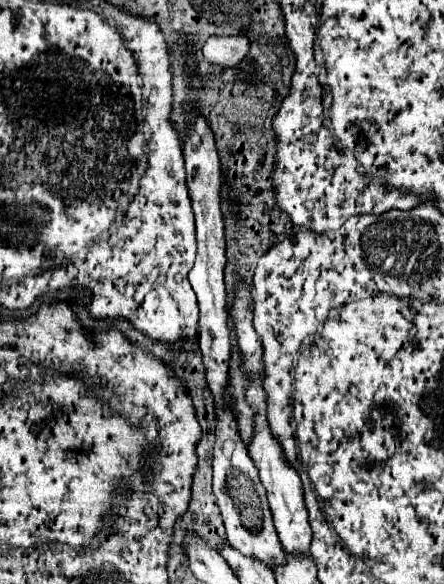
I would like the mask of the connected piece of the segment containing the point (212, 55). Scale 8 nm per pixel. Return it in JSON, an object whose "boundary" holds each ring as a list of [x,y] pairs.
{"boundary":[[[243,34],[218,37],[213,36],[203,46],[203,56],[207,60],[217,60],[221,66],[239,66],[239,62],[249,54],[249,40]]]}

